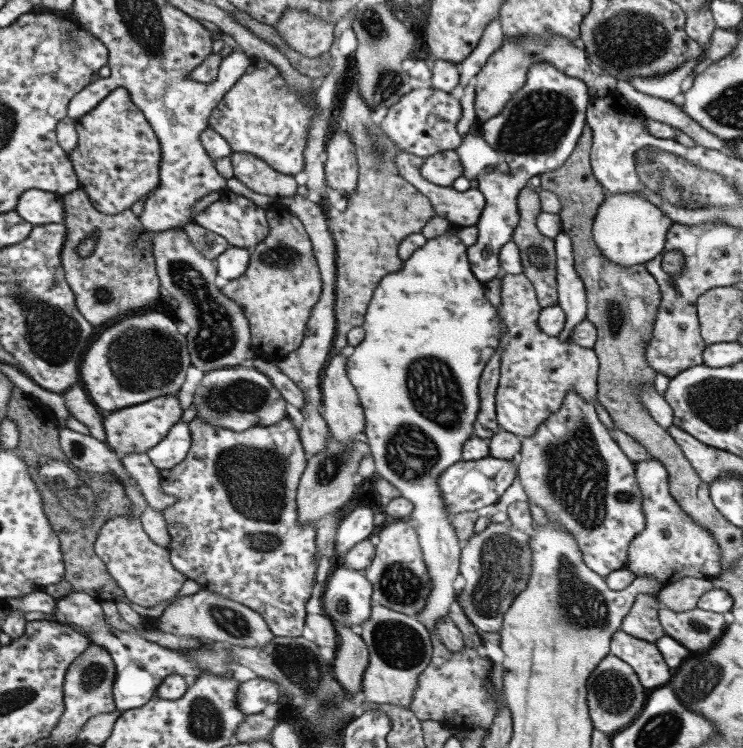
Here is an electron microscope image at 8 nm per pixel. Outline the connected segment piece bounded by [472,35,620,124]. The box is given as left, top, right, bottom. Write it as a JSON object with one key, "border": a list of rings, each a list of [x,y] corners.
{"border":[[[525,35],[524,37],[519,37],[516,41],[503,39],[501,46],[491,53],[485,64],[480,67],[480,70],[472,79],[476,122],[480,124],[488,118],[498,115],[503,105],[513,96],[513,93],[522,88],[528,68],[539,61],[552,64],[563,74],[585,83],[591,98],[602,97],[607,92],[620,87],[617,80],[611,75],[600,75],[599,73],[591,72],[588,67],[589,61],[585,54],[583,46],[580,48],[575,47],[572,40],[559,35],[547,35],[546,37],[540,37],[539,35],[528,37]]]}

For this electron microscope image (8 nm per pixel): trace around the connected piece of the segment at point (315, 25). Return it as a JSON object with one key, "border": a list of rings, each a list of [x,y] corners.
{"border":[[[287,9],[274,24],[277,34],[301,56],[315,58],[328,52],[336,21],[321,21],[306,10]]]}

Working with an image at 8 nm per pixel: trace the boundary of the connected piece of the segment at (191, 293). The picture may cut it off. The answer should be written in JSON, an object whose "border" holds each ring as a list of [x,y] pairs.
{"border":[[[182,226],[151,236],[151,252],[161,288],[165,288],[178,304],[171,316],[188,326],[185,337],[190,366],[205,374],[225,366],[237,366],[241,360],[251,359],[253,350],[247,319],[241,314],[239,306],[227,300],[222,291],[215,287],[214,263],[193,248]]]}

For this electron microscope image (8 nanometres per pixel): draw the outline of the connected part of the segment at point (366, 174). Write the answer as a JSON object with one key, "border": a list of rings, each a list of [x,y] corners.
{"border":[[[357,88],[345,94],[339,110],[339,126],[351,139],[355,149],[357,178],[355,192],[346,198],[342,212],[334,212],[326,221],[335,246],[334,317],[336,324],[360,327],[374,295],[374,288],[387,274],[403,268],[397,247],[405,237],[420,233],[422,226],[434,215],[428,198],[399,176],[394,156],[400,151],[371,121],[371,106],[367,106]]]}

